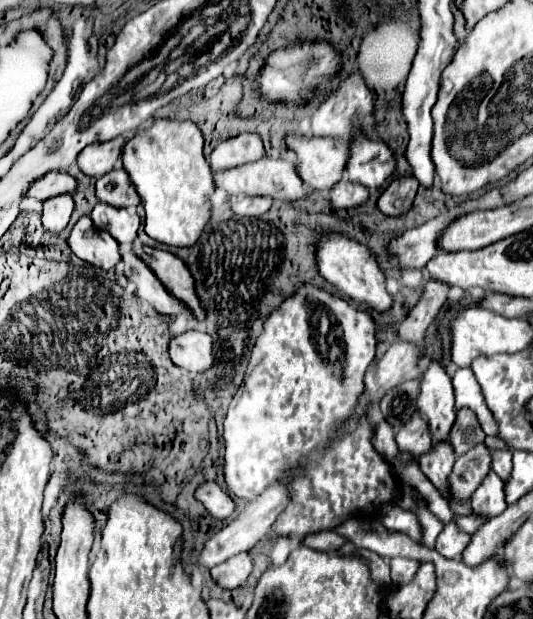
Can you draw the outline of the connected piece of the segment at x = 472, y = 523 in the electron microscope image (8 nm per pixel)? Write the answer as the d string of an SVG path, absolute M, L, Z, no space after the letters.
M471 514L467 518L455 518L455 522L461 526L461 530L465 530L467 534L475 534L475 530L481 526L481 518L477 514Z

